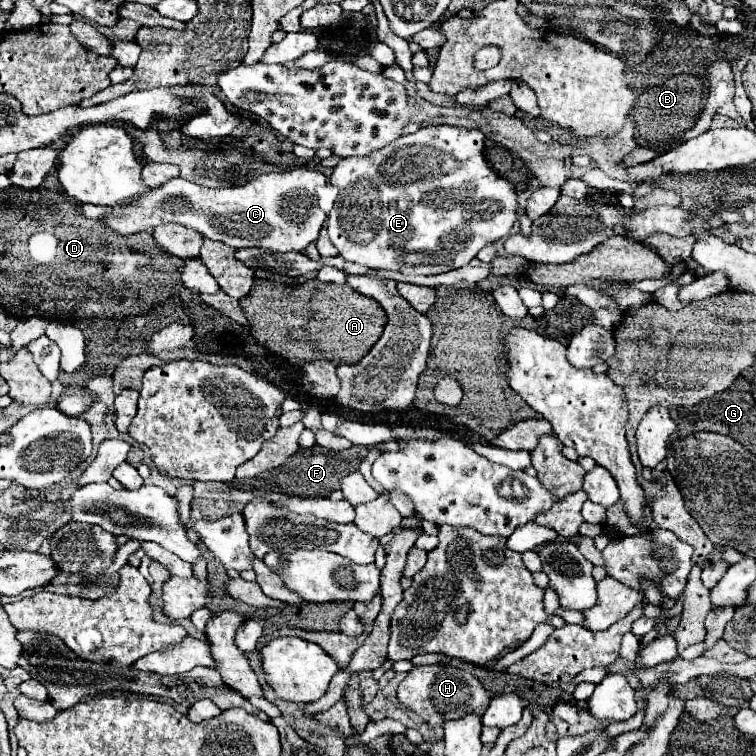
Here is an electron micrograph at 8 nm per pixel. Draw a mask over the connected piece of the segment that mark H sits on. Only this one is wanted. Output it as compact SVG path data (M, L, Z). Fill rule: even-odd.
M436 664L436 666L418 666L400 682L398 686L398 700L414 710L430 728L434 730L436 738L442 738L442 726L446 718L460 718L464 714L484 714L490 692L482 686L482 682L466 670L454 668L450 664Z

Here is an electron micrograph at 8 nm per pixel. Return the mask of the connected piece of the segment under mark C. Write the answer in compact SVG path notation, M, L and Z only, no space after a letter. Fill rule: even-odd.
M294 168L294 170L286 170L286 172L266 172L266 174L256 176L254 180L248 180L246 184L232 186L232 188L216 188L216 190L204 188L204 186L188 182L184 178L172 178L170 182L164 182L158 188L146 190L146 194L142 194L142 198L138 198L138 202L110 206L110 214L106 214L102 218L102 224L116 234L130 236L130 234L138 234L144 230L152 230L160 224L172 222L172 224L192 228L192 230L200 232L204 238L224 242L232 248L256 246L256 248L264 248L264 250L272 250L272 252L290 252L290 250L302 252L308 244L316 242L318 232L326 220L326 214L320 210L318 198L316 198L316 188L320 184L322 186L326 184L324 174L306 170L306 168Z

